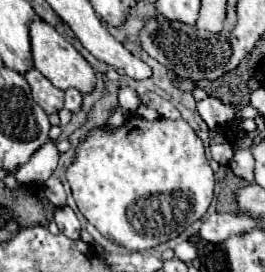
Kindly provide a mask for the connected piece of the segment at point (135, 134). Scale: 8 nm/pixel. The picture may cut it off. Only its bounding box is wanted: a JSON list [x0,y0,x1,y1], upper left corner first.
[67,114,213,250]

